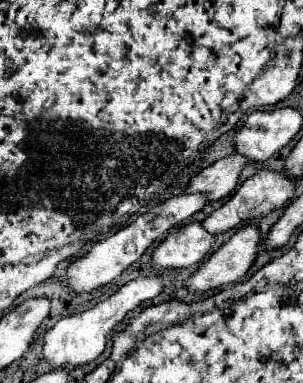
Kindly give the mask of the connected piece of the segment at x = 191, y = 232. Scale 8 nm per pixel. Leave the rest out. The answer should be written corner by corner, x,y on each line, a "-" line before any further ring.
191,222
167,234
153,250
151,260
161,268
187,268
209,254
213,240
213,236
205,234
201,222

